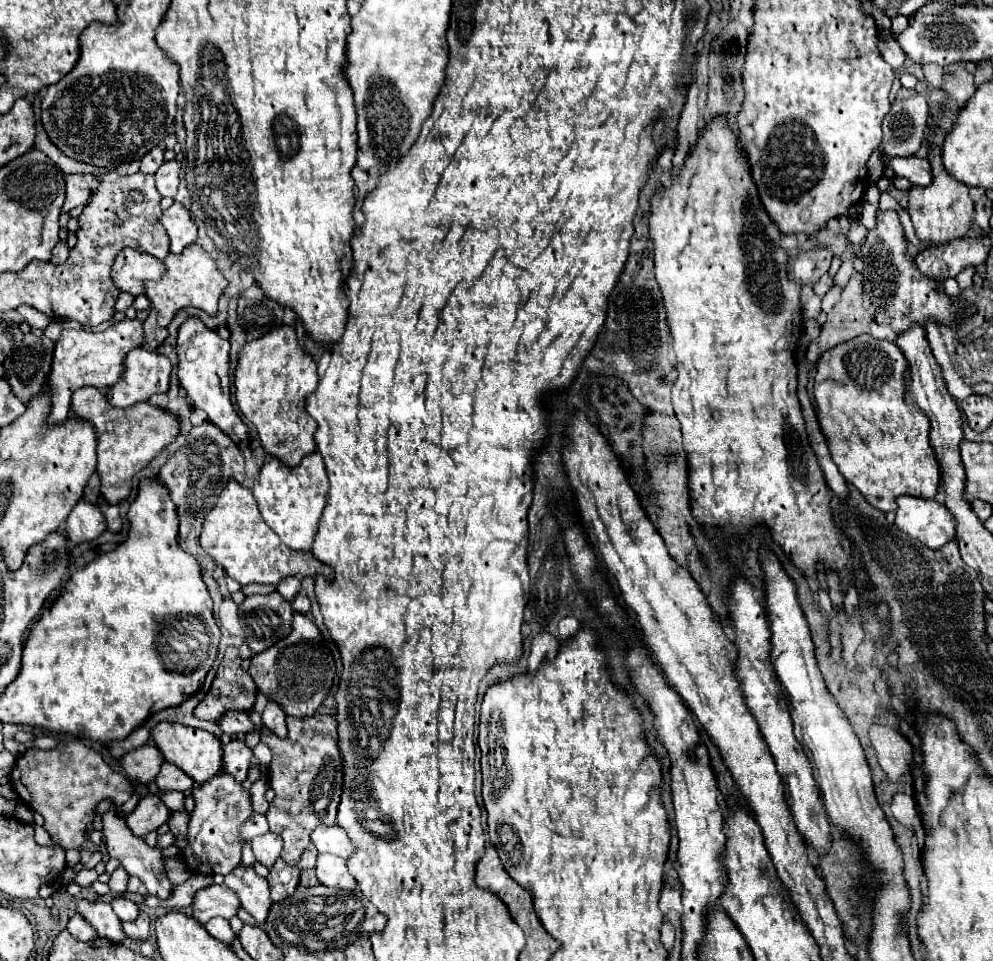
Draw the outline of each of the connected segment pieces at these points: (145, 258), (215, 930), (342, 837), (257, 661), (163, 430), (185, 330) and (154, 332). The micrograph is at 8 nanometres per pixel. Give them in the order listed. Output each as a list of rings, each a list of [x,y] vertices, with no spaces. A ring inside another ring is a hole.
[[[124,248],[112,266],[110,278],[116,282],[120,292],[128,292],[132,296],[144,294],[144,280],[160,280],[164,274],[164,264],[150,254]]]
[[[212,918],[204,924],[204,928],[212,938],[216,938],[220,942],[230,942],[234,938],[234,932],[230,930],[228,920],[224,920],[224,918]]]
[[[318,826],[310,834],[310,838],[318,852],[328,852],[328,854],[348,858],[354,850],[350,838],[346,836],[346,832],[340,826]]]
[[[294,614],[292,632],[280,640],[276,646],[254,656],[250,674],[256,682],[256,688],[270,700],[276,702],[286,714],[304,718],[312,716],[322,700],[328,696],[336,684],[336,674],[340,678],[342,662],[338,648],[330,642],[324,642],[316,624],[302,614]]]
[[[92,386],[76,390],[72,394],[70,412],[78,420],[92,422],[96,430],[96,452],[98,452],[98,476],[100,476],[100,494],[106,498],[108,504],[118,504],[130,494],[132,476],[140,472],[164,446],[174,442],[178,436],[178,420],[170,412],[152,406],[148,402],[140,402],[128,408],[114,408],[108,404],[102,390]]]
[[[188,316],[186,322],[178,328],[178,380],[180,386],[186,390],[188,398],[194,406],[208,414],[208,420],[232,436],[236,442],[248,440],[248,428],[236,414],[230,388],[228,388],[228,364],[230,364],[230,342],[220,338],[214,330],[204,326],[204,322],[196,316]]]
[[[150,312],[148,318],[144,320],[144,348],[150,348],[150,350],[156,350],[164,338],[168,336],[168,330],[158,326],[156,322],[156,312]]]

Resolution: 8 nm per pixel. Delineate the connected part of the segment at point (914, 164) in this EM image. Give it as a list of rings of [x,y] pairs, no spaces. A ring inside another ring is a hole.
[[[882,156],[884,164],[888,164],[896,176],[904,176],[906,180],[910,180],[912,184],[916,186],[928,186],[934,178],[932,174],[932,166],[926,158],[916,158],[916,156],[910,156],[910,158],[886,158]]]

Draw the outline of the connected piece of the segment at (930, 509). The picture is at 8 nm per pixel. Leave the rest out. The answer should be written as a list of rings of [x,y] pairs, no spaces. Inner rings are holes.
[[[900,496],[896,504],[896,526],[912,538],[924,542],[924,546],[938,550],[940,546],[954,540],[956,518],[948,514],[944,504],[914,496]]]

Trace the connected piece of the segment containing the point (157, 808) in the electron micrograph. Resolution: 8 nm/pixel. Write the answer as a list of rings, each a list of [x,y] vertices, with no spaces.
[[[148,794],[138,802],[136,810],[130,814],[130,830],[142,838],[148,832],[158,830],[158,826],[162,826],[166,820],[168,820],[166,804],[158,796]]]

